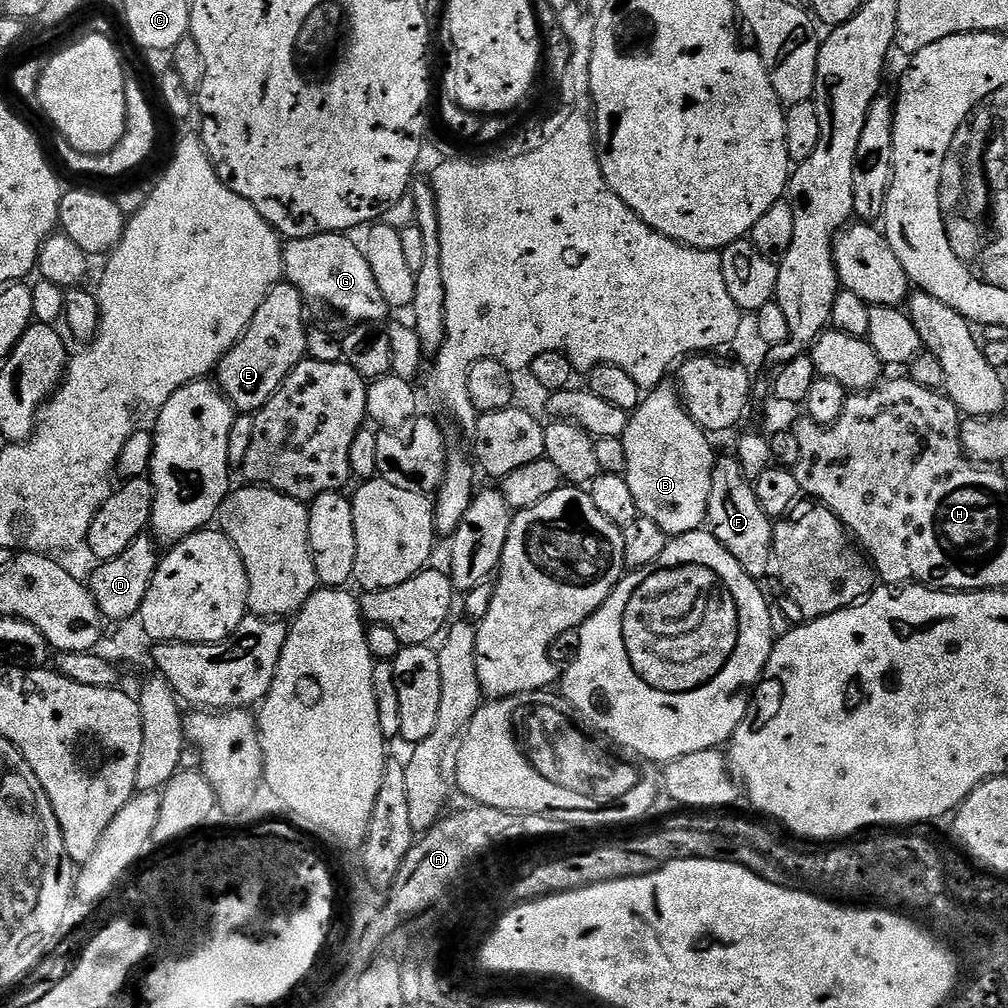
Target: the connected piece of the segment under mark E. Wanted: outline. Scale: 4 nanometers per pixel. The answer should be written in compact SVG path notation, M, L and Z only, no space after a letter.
M281 282L258 306L250 325L233 348L214 369L214 380L233 409L240 414L255 414L282 386L282 382L308 351L309 329L304 328L305 297L291 282Z

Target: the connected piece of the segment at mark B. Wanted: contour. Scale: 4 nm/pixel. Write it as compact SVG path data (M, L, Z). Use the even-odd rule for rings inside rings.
M668 382L653 388L641 399L640 405L628 417L628 425L623 434L626 460L623 475L634 493L634 502L641 516L650 518L669 538L681 536L687 532L699 532L705 527L708 519L710 502L710 482L712 467L716 464L717 453L712 452L709 433L699 428L692 420L692 415L684 407L680 393Z

